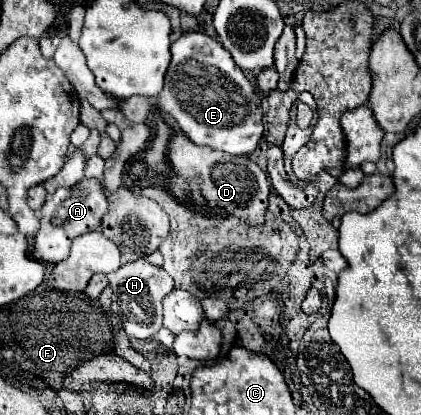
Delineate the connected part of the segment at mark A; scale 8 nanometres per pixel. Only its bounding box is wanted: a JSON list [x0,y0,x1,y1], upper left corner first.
[32,177,108,263]

